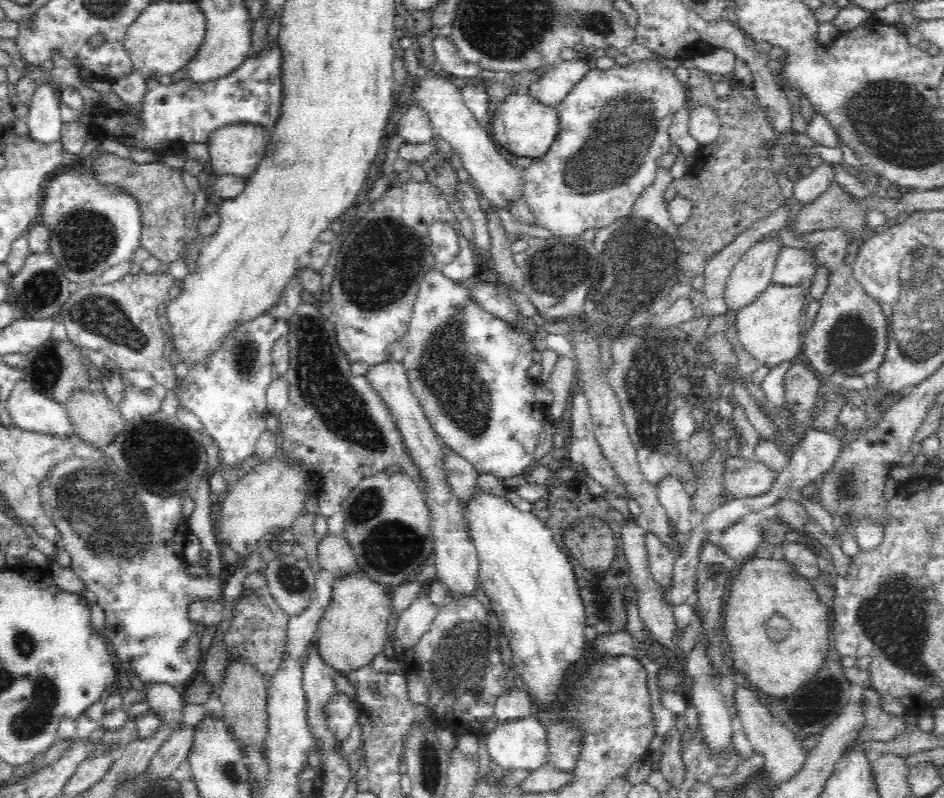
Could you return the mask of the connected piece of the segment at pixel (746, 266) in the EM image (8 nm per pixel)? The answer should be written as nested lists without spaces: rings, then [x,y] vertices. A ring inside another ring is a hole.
[[[774,235],[758,242],[742,256],[728,278],[725,295],[728,309],[737,312],[773,284],[776,262],[783,248],[781,240]]]

